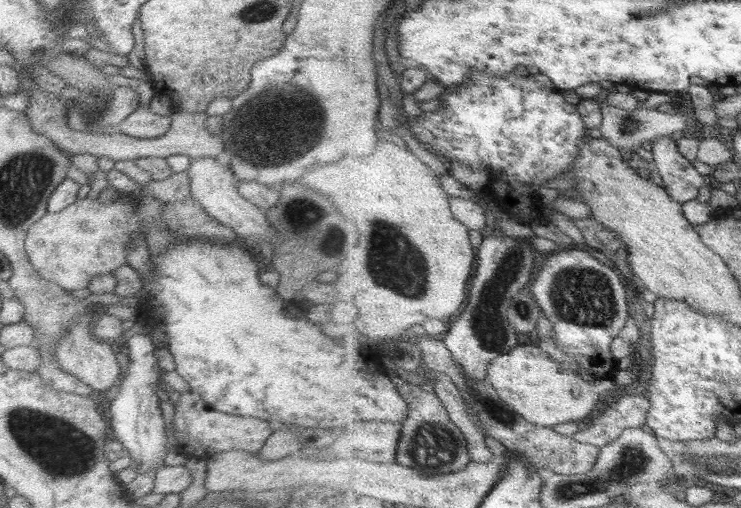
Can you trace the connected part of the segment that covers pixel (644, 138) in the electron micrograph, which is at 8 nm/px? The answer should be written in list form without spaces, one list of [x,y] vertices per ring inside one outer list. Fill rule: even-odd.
[[[603,96],[601,100],[602,108],[605,114],[605,120],[600,128],[604,134],[603,138],[610,140],[610,144],[618,146],[618,148],[626,148],[626,150],[635,150],[636,147],[641,147],[644,142],[655,143],[662,136],[674,136],[676,132],[688,130],[690,125],[699,120],[699,115],[694,107],[692,110],[684,111],[683,113],[668,114],[660,112],[658,109],[648,109],[640,107],[636,110],[626,110],[618,106],[612,106],[608,102],[608,98]]]

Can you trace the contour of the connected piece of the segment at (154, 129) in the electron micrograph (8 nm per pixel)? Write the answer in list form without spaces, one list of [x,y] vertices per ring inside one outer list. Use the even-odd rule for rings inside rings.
[[[138,106],[123,122],[115,124],[116,133],[126,134],[134,138],[158,138],[170,130],[171,116],[160,116],[151,112],[148,106]]]

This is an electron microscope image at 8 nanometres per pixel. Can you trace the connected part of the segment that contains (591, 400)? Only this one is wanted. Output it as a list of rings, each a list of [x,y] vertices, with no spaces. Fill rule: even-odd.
[[[518,346],[514,351],[498,357],[489,366],[488,381],[500,392],[500,396],[512,404],[530,422],[554,427],[563,422],[580,423],[596,408],[602,408],[606,396],[617,387],[615,380],[595,380],[593,385],[576,373],[564,370],[552,360],[550,353],[542,352],[538,346]]]

